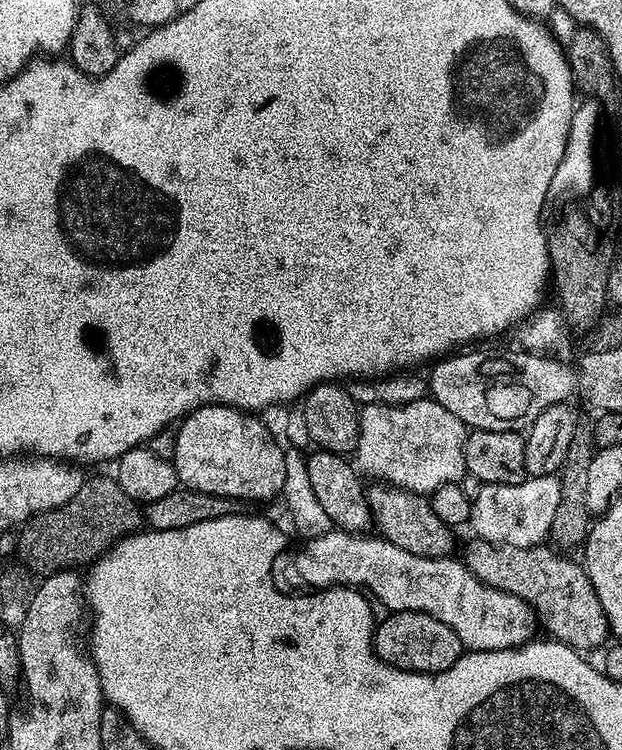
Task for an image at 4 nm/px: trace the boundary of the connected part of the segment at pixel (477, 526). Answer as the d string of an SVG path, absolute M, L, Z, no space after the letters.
M555 475L533 476L520 484L485 484L477 489L472 496L470 528L479 539L523 548L549 539L560 500L560 482Z

